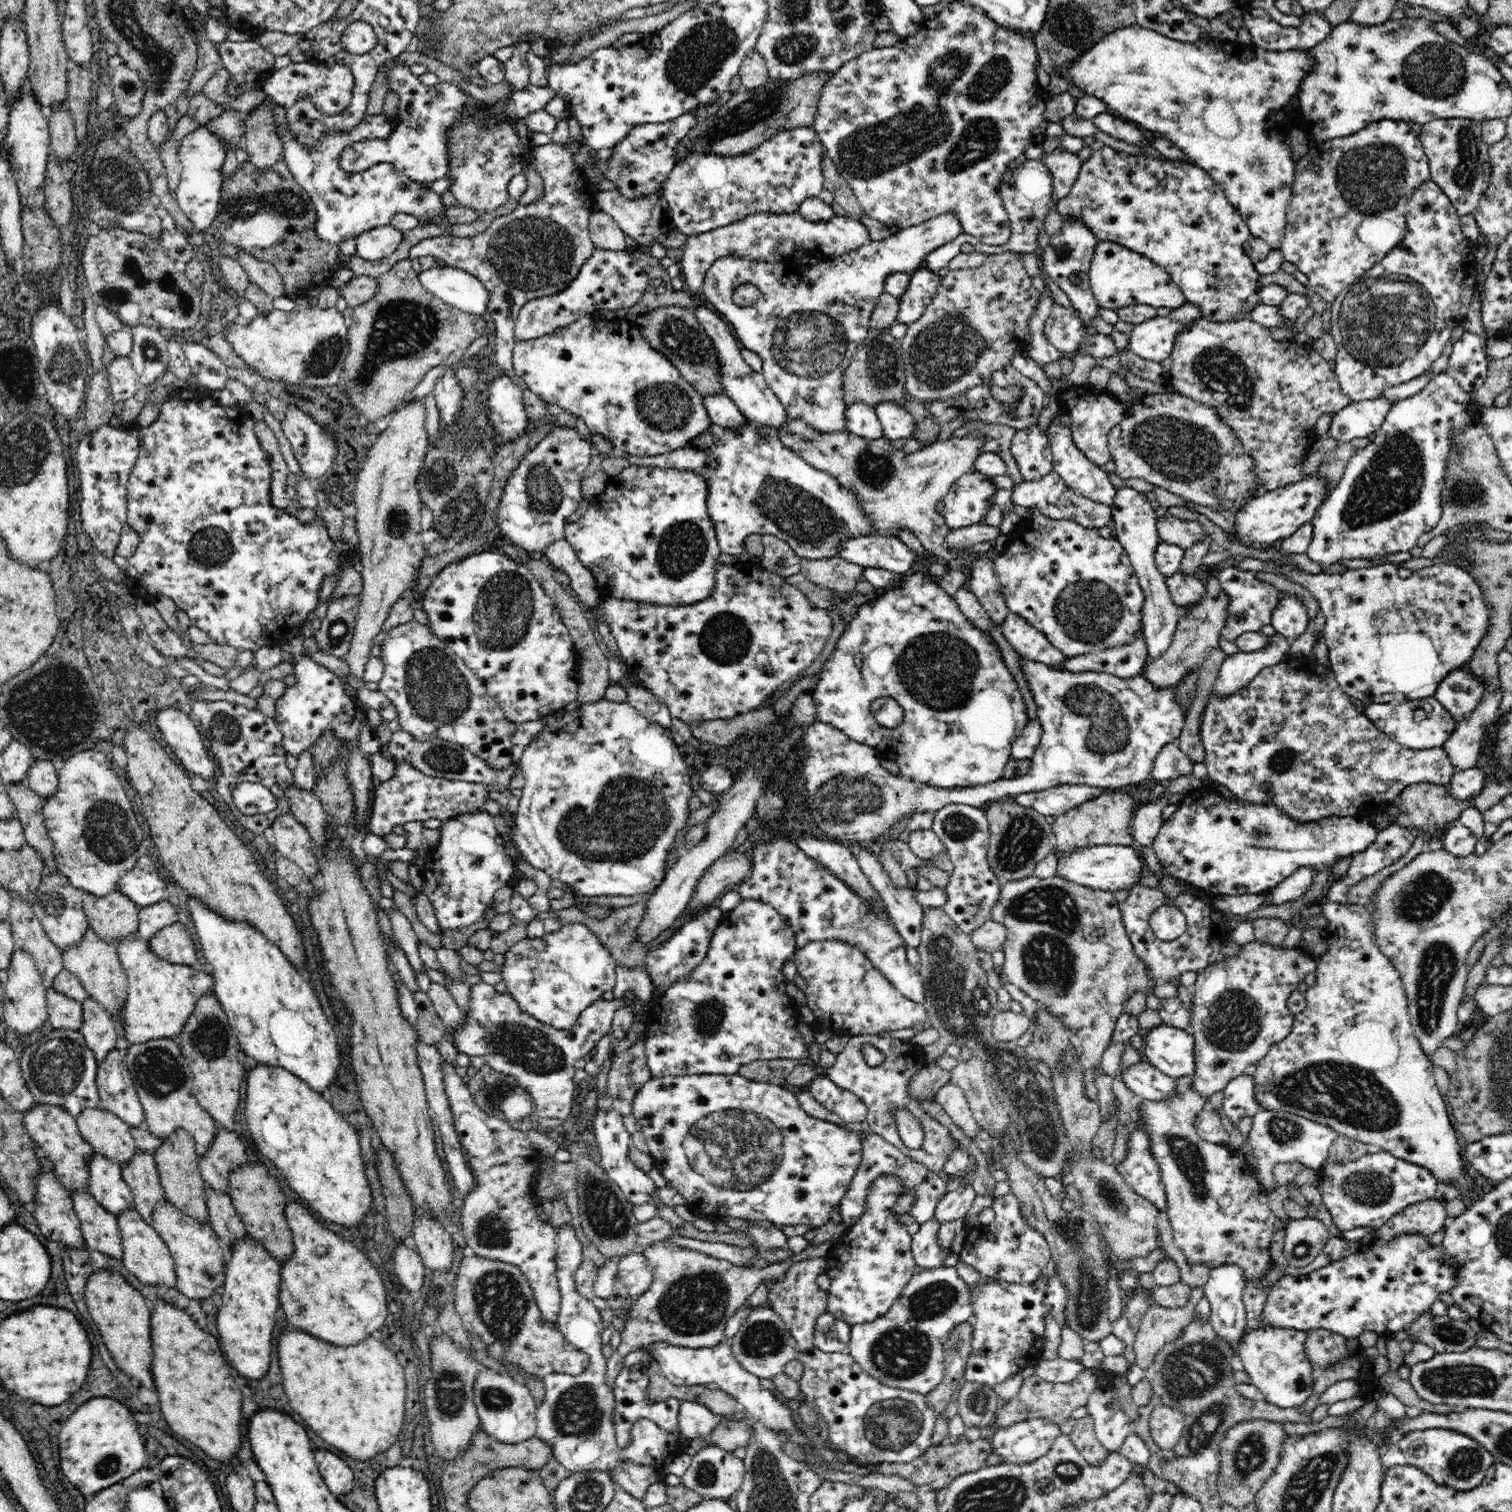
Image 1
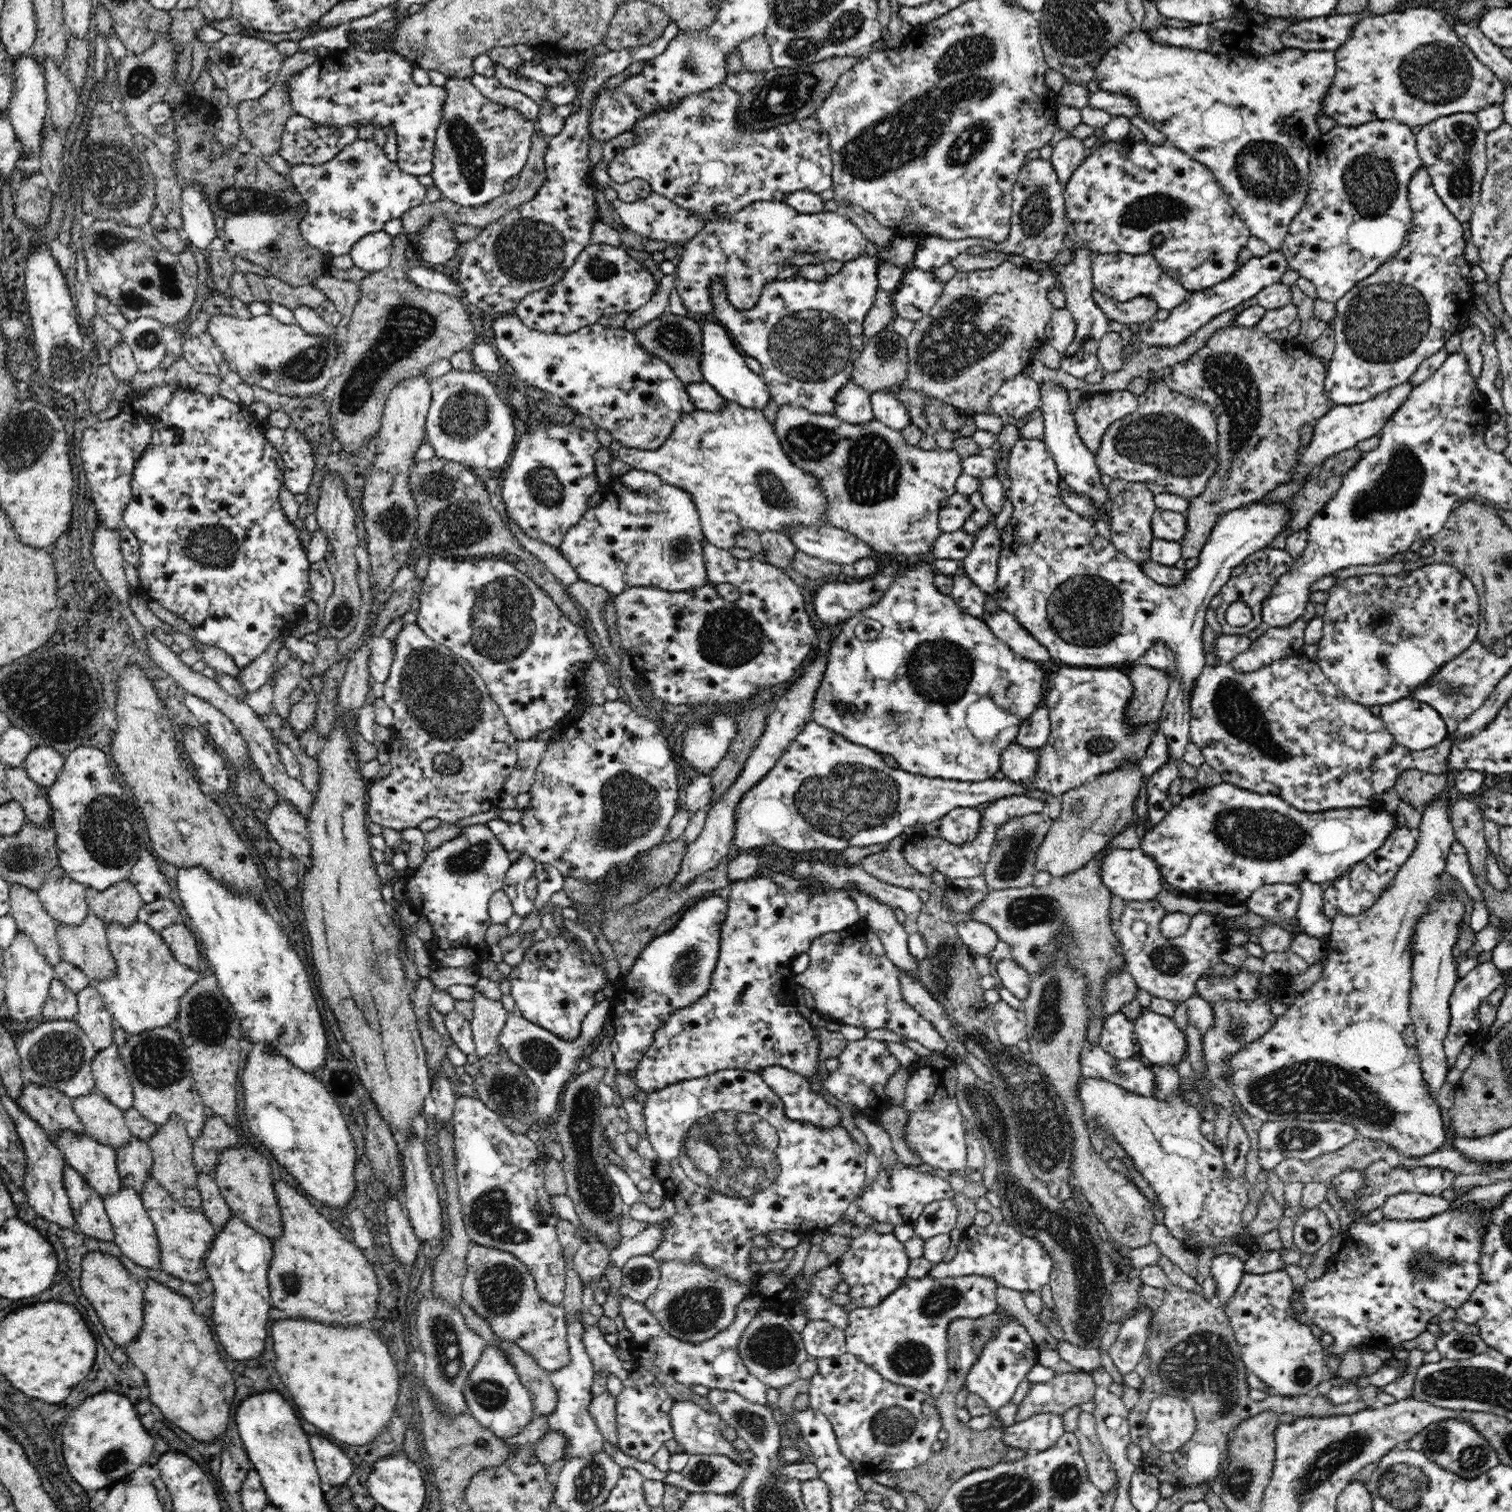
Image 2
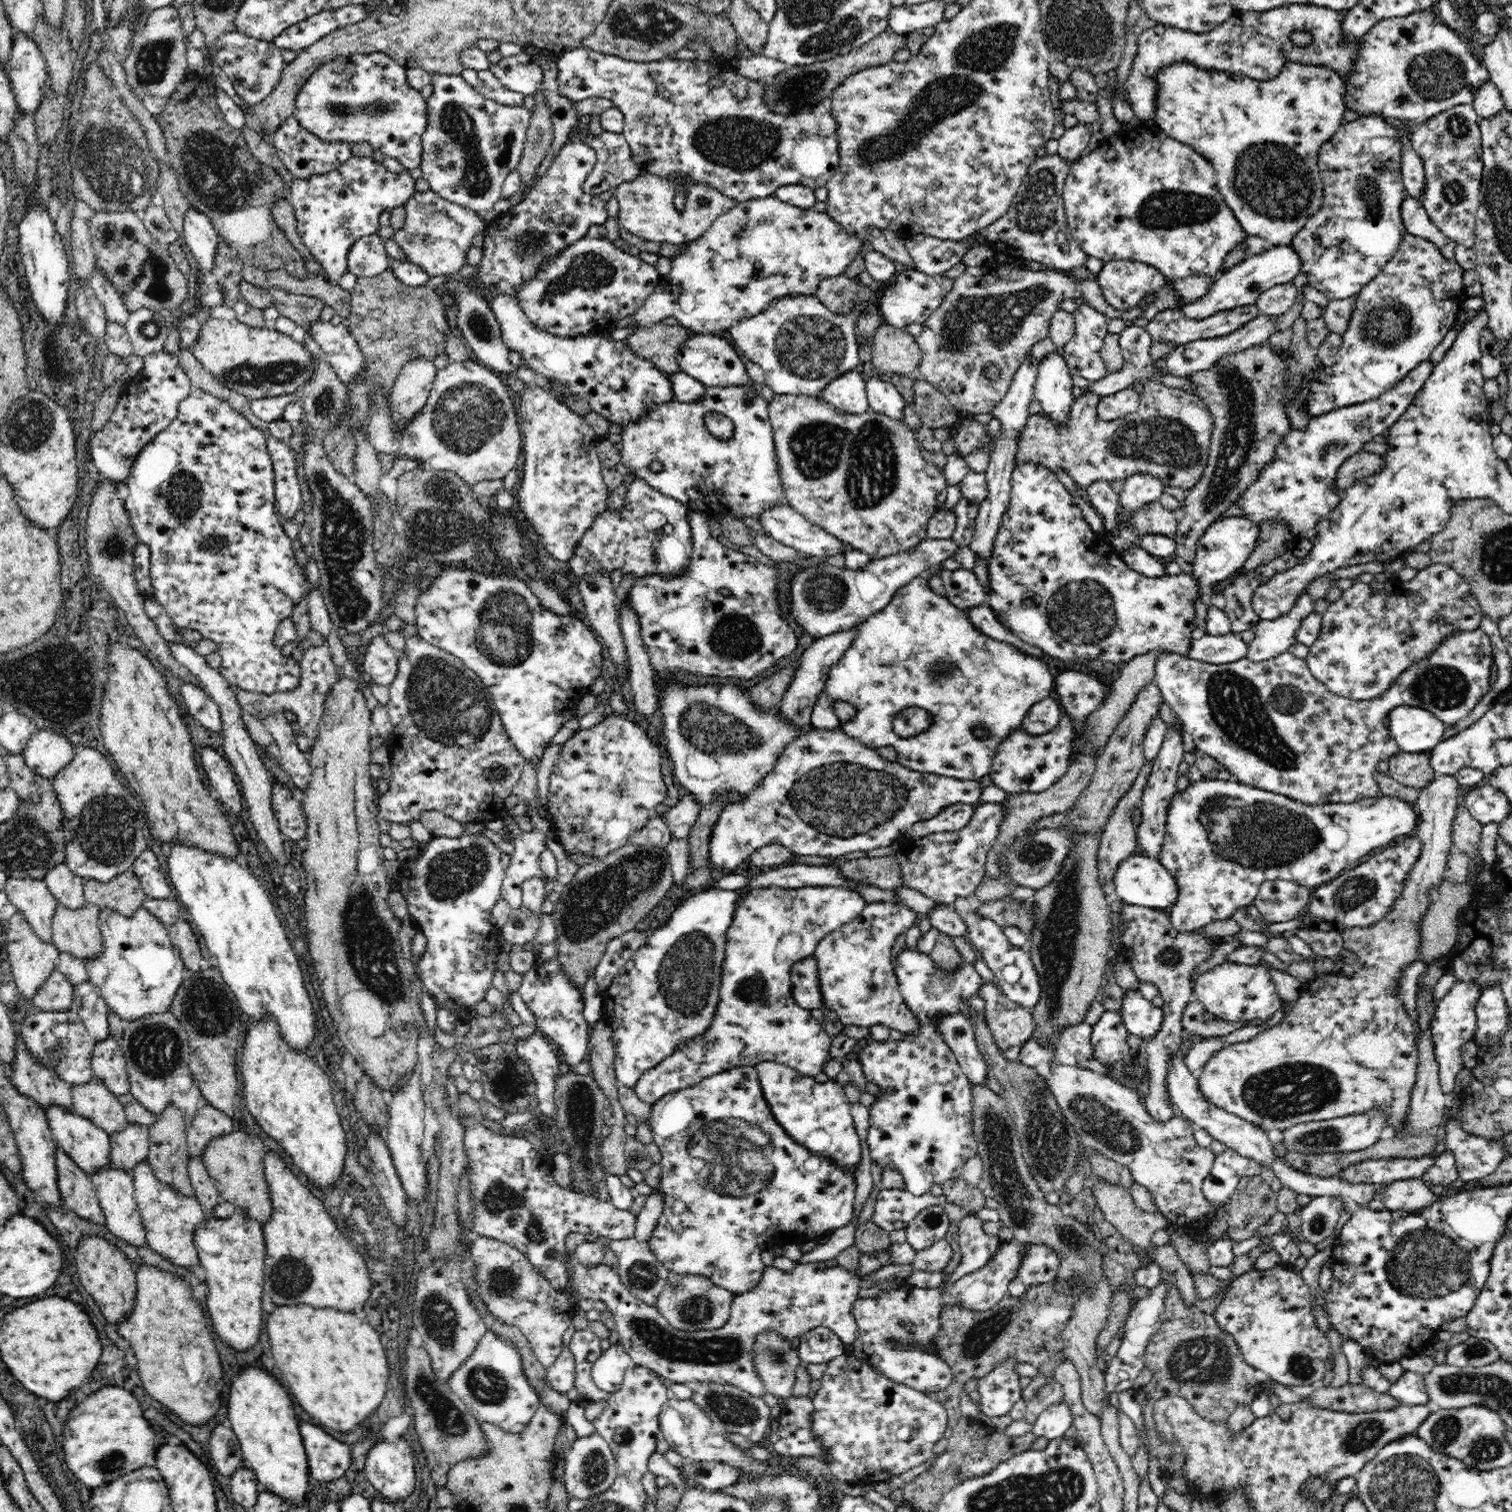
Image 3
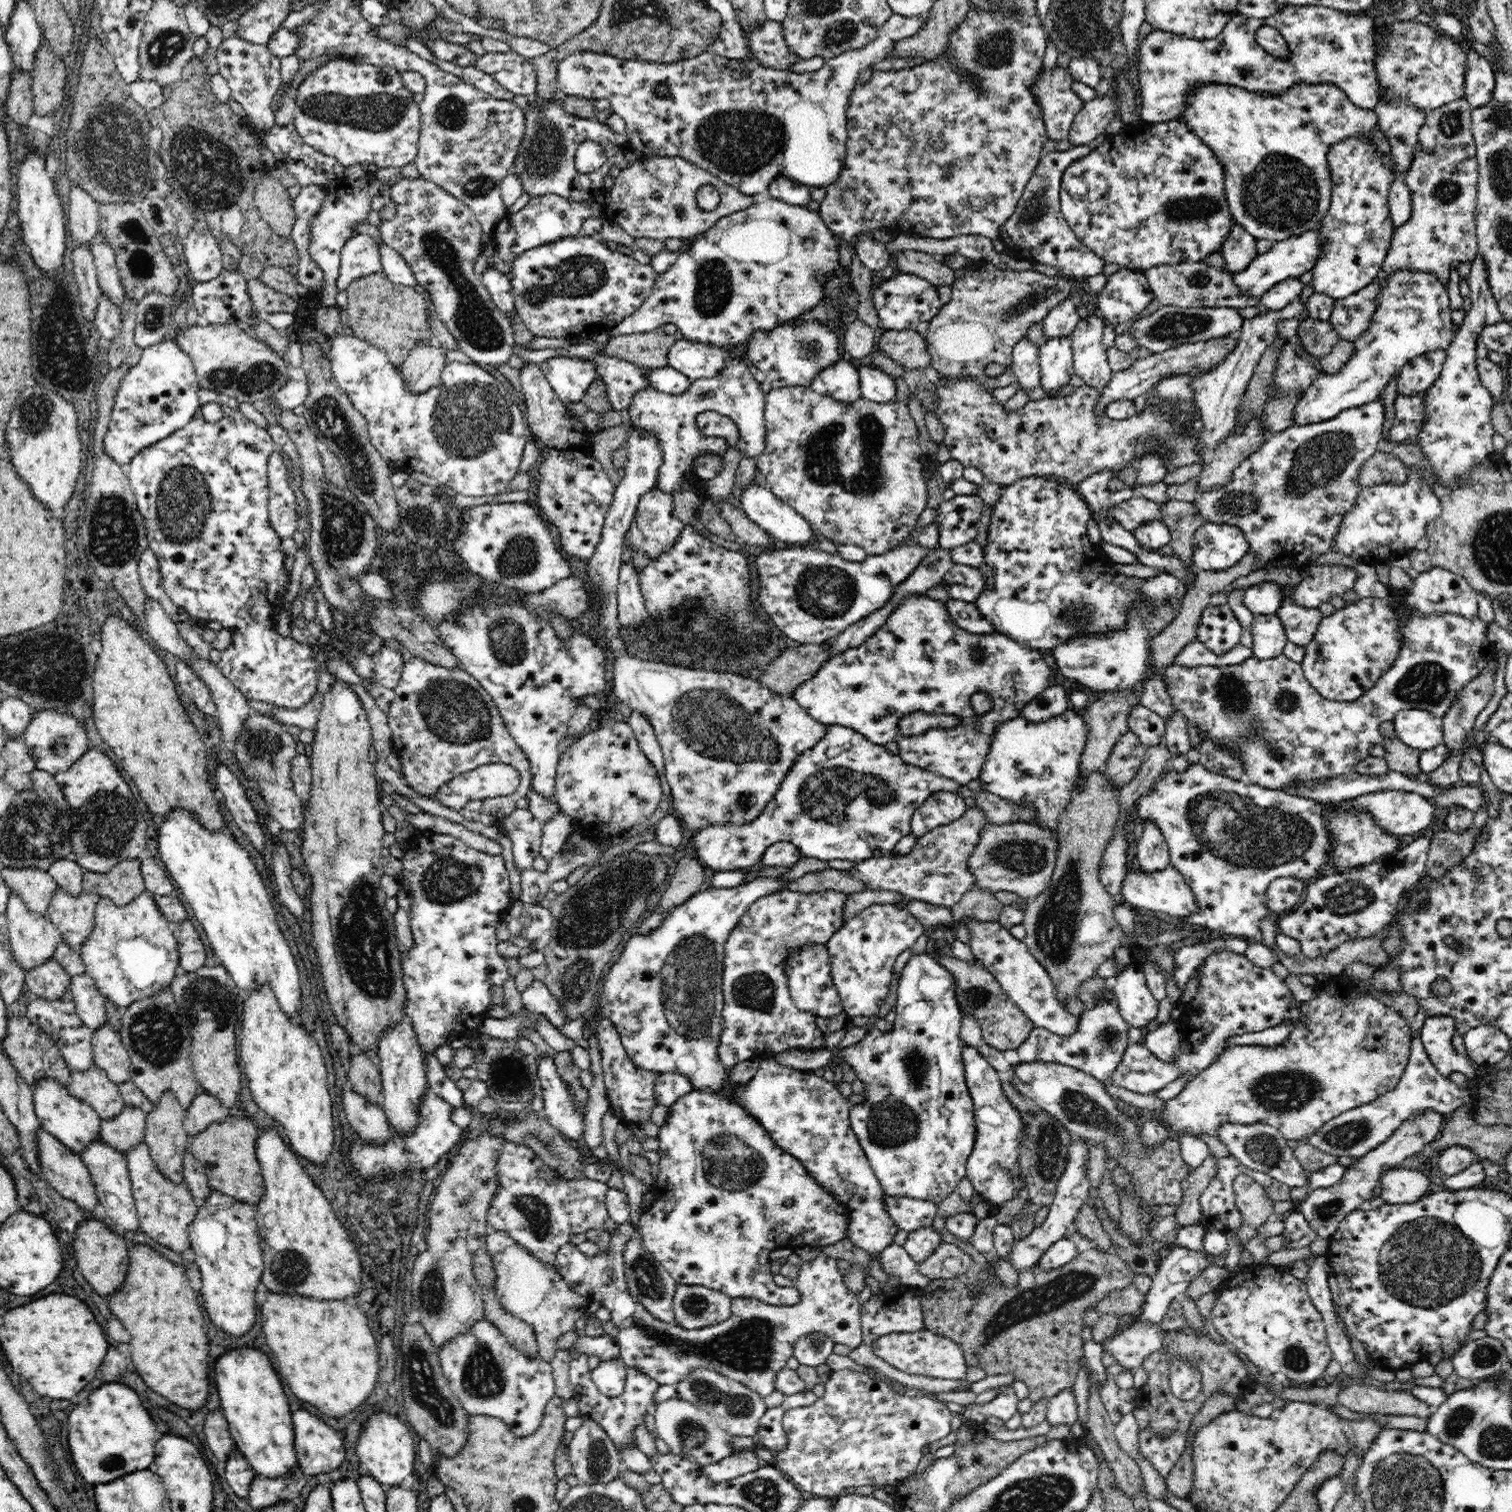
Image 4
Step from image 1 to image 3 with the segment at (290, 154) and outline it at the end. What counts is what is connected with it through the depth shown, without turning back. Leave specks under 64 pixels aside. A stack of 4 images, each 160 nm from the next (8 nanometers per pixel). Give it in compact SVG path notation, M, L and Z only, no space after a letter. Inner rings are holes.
M352 157L346 160L337 170L327 174L315 175L310 179L294 179L291 186L291 199L295 210L296 227L302 237L302 242L310 250L314 260L324 269L325 278L334 286L339 285L342 274L347 270L347 258L350 248L360 238L377 234L381 227L378 220L382 212L399 206L405 206L406 201L416 192L414 175L411 172L394 174L389 172L382 163L376 163L372 157Z

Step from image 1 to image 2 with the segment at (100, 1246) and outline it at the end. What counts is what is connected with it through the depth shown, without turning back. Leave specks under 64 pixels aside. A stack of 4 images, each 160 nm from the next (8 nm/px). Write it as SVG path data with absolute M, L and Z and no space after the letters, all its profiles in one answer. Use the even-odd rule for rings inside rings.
M66 1164L63 1171L64 1186L71 1202L77 1230L88 1237L112 1242L114 1229L100 1193L96 1192L70 1165Z

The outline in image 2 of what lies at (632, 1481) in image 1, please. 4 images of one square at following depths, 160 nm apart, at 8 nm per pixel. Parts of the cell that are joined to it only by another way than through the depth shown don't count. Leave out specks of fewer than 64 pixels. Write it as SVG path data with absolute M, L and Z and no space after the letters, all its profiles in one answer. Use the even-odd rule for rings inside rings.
M606 1390L591 1400L589 1413L596 1421L603 1438L617 1447L615 1404L616 1397L609 1395Z

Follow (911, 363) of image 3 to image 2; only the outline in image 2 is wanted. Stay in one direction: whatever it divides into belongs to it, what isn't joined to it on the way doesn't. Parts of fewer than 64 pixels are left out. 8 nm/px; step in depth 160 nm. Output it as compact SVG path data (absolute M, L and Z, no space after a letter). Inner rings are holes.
M884 329L869 340L852 368L851 380L860 385L868 394L876 391L894 392L902 386L908 375L907 338L892 329Z

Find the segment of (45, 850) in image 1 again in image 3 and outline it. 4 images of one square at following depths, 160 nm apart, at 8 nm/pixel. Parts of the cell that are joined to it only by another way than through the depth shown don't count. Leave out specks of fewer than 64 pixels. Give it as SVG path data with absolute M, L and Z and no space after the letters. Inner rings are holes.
M23 754L5 756L9 774L9 787L17 792L21 800L36 802L40 798L39 786L34 782L35 772L26 765Z

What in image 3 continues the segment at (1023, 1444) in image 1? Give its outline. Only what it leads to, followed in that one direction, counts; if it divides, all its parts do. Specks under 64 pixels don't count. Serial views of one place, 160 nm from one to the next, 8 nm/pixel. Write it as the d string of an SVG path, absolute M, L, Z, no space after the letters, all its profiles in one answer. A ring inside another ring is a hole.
M1062 1401L1052 1404L1040 1413L1036 1422L1032 1424L1032 1433L1036 1438L1048 1440L1064 1437L1064 1433L1073 1425L1073 1416L1070 1407Z

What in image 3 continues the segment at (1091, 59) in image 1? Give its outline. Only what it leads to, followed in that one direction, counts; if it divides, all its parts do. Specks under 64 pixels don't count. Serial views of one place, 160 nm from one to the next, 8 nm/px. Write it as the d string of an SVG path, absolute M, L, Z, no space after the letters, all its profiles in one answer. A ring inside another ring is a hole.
M1287 61L1282 72L1276 78L1267 80L1254 80L1248 78L1245 74L1228 74L1225 70L1206 70L1205 68L1198 68L1189 62L1174 62L1166 68L1162 68L1156 74L1156 92L1157 92L1157 112L1153 122L1162 130L1167 136L1186 144L1200 153L1206 161L1214 168L1217 187L1226 204L1232 209L1242 229L1249 236L1258 236L1264 238L1271 247L1287 246L1292 243L1294 236L1308 222L1310 216L1314 216L1314 212L1322 206L1322 176L1319 170L1318 158L1319 150L1330 138L1334 136L1340 129L1342 124L1345 124L1345 95L1346 83L1342 77L1334 72L1328 66L1306 66L1305 64L1298 64L1297 62Z

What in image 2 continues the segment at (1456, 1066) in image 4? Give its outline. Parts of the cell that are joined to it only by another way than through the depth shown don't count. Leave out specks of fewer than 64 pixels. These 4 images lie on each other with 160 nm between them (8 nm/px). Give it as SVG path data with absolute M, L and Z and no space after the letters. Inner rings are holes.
M1492 961L1478 963L1470 972L1458 979L1453 988L1450 1005L1450 1024L1443 1042L1443 1047L1447 1057L1447 1067L1455 1067L1457 1056L1462 1052L1462 1048L1468 1044L1468 1040L1472 1038L1472 1034L1476 1034L1480 1030L1480 1019L1478 1019L1478 1007L1482 1004L1482 1000L1486 996L1490 996L1498 985L1503 985L1509 977L1509 970L1500 971Z

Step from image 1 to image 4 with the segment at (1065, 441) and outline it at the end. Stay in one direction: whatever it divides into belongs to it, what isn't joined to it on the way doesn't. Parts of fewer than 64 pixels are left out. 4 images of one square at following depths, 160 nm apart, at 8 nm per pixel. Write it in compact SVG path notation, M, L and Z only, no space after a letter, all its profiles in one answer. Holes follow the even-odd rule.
M1049 337L1039 346L1040 385L1047 396L1055 397L1057 389L1070 384L1073 369L1072 341L1069 337Z

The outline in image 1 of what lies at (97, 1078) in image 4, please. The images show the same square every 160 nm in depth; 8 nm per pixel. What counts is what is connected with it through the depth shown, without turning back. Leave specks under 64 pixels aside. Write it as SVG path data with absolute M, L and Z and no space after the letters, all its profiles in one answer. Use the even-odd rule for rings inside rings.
M99 1107L88 1108L78 1114L76 1121L81 1136L96 1153L126 1164L137 1152L131 1127L116 1114Z

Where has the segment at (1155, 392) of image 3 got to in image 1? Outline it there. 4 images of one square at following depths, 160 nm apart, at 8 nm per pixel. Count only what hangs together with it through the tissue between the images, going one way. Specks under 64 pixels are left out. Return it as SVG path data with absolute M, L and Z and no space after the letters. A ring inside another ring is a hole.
M1176 390L1144 395L1130 405L1128 415L1110 429L1107 445L1116 465L1115 474L1120 478L1144 478L1187 502L1209 506L1214 510L1233 510L1235 513L1252 498L1252 492L1256 496L1255 490L1261 485L1253 471L1252 457L1244 454L1239 438L1235 437L1233 430L1218 413L1211 406L1192 400Z

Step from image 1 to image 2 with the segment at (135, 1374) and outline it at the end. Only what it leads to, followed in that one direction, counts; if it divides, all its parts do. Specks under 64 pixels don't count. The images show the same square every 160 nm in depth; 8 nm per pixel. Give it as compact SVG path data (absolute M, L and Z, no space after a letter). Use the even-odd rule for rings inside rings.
M98 1251L89 1252L81 1260L80 1284L84 1296L96 1308L106 1334L118 1344L126 1346L138 1336L143 1325L143 1284L130 1274L120 1259Z

